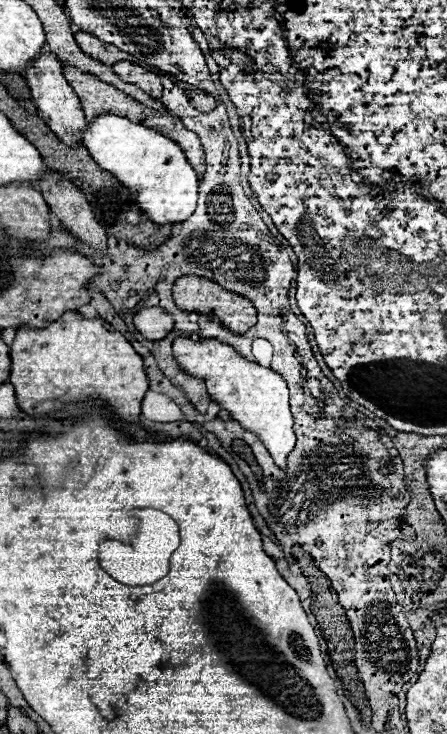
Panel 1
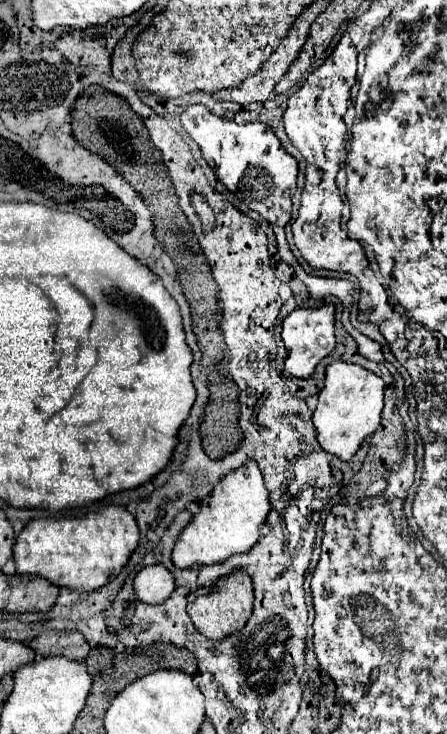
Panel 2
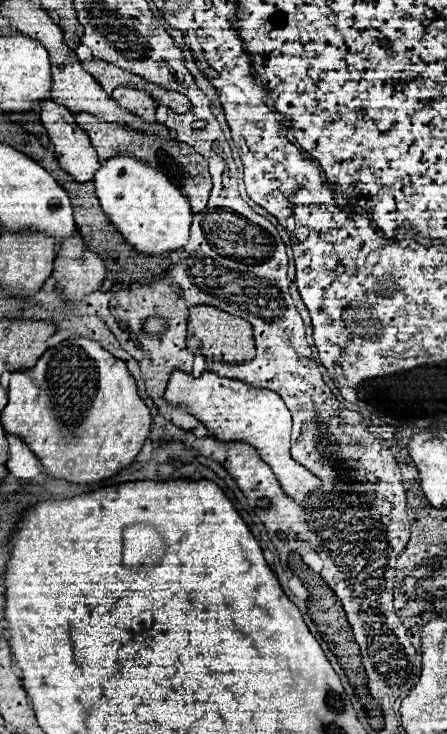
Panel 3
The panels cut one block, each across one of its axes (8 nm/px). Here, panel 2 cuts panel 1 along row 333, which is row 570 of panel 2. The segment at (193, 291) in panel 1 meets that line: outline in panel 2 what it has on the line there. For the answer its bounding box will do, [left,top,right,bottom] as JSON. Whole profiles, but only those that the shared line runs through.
[188,568,254,640]

